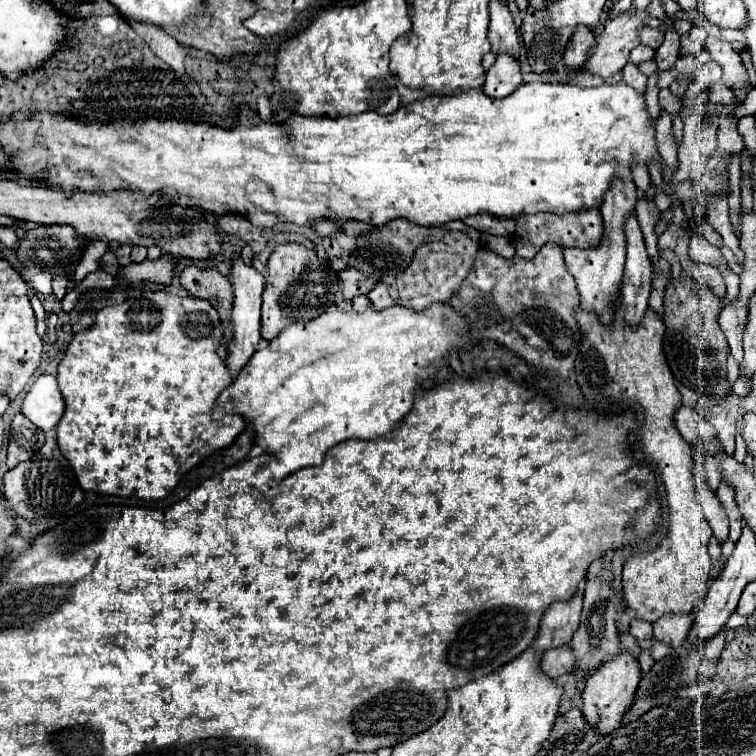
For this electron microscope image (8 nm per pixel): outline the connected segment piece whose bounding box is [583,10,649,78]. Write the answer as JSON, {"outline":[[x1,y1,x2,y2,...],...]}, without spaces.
{"outline":[[643,10,637,14,623,12,615,18,609,18,603,32,595,36,595,44,589,50,589,58,583,64,583,70,601,78,609,78,621,72,627,64,629,52,641,44,637,30,645,26,643,20,647,16,647,10]]}

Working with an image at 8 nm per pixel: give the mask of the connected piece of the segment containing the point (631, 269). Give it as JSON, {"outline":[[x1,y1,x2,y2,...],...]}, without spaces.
{"outline":[[629,214,625,218,625,240,627,240,627,262,621,290,623,290,623,304,627,306,625,322,629,326,635,326,641,322,647,310,651,278,653,278,651,258,645,250,643,232,639,228,635,214]]}

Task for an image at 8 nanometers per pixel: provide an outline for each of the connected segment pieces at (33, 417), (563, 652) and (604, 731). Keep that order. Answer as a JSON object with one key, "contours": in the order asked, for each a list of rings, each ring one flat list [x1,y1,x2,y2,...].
{"contours":[[[43,374,35,380,35,384,29,388,21,412,45,434,51,434,61,420,65,410,63,396,57,388,55,376]],[[569,644,545,652,543,658,539,660,541,672,553,680,563,674,569,674,573,670,573,664,575,664,575,656,573,656,573,650,569,648]],[[621,652,621,654,613,656,613,660,605,662,603,668,597,668,597,672,593,672,585,680,585,688,581,692,581,698,583,698,581,712,585,716,585,722,599,736,607,736,607,734,611,734,615,728,619,728,623,724,623,716,629,712,629,708,633,704,639,680,641,680,639,662,629,652]]]}

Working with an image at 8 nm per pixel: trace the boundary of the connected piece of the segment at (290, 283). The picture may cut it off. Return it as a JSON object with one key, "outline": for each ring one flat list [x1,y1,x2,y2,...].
{"outline":[[301,244,277,246,267,266,269,266,269,274,265,278,263,312,261,312,263,314,261,332,267,342,273,340,289,324,309,322,319,314,327,312,335,304,337,294,341,292,339,274,331,272,325,260,319,260,313,250,307,250]]}

